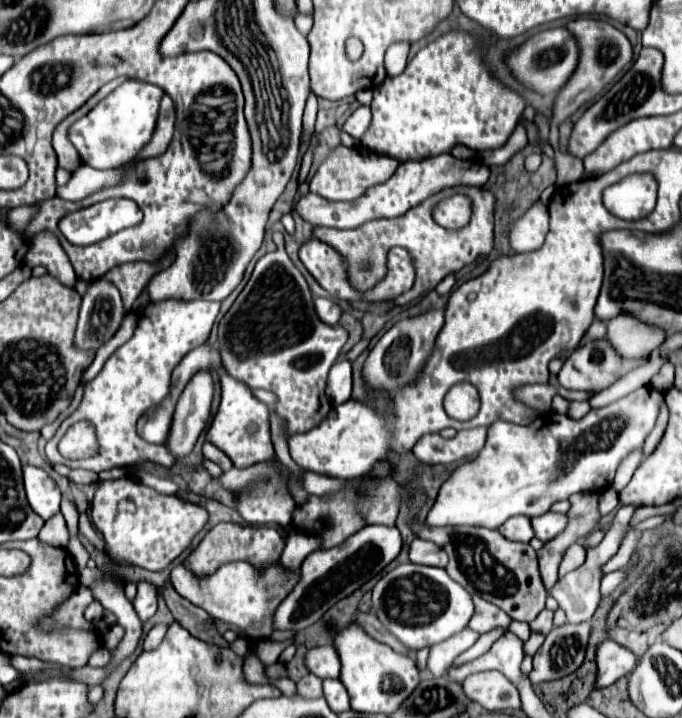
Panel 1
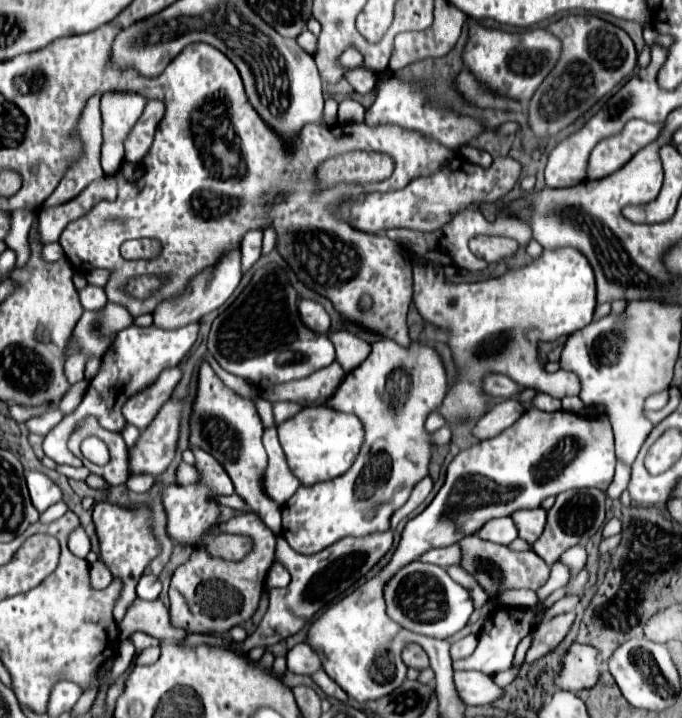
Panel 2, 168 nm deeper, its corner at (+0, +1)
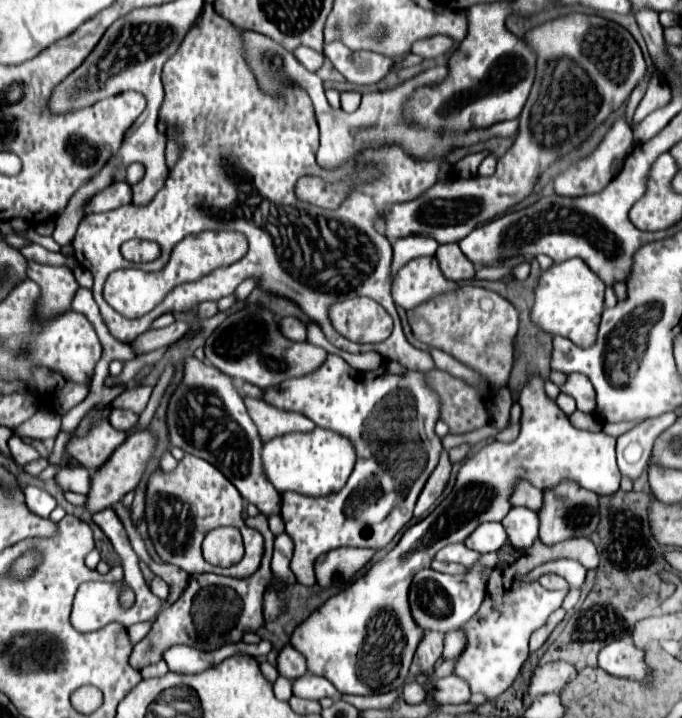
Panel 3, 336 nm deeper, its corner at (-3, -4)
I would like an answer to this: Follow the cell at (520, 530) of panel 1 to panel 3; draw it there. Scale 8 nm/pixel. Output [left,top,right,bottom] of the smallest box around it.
[464,523,508,553]

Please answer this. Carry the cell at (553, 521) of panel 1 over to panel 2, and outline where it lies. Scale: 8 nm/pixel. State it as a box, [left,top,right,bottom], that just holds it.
[513,508,547,544]

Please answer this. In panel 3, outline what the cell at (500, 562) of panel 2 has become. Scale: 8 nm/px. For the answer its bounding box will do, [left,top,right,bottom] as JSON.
[540,575,570,589]

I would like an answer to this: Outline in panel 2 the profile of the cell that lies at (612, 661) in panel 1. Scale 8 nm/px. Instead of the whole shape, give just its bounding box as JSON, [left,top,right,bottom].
[557,644,601,692]

